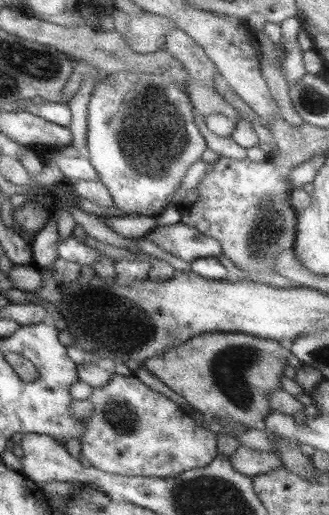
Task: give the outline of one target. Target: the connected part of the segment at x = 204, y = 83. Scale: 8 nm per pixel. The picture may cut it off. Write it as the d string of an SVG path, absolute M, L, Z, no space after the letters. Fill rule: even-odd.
M171 27L166 32L165 46L167 52L171 53L177 60L180 60L187 72L190 74L189 86L187 90L191 93L190 100L194 108L202 119L213 113L219 113L226 117L235 118L239 115L237 110L217 93L215 87L213 87L213 77L219 73L218 69L215 68L214 62L207 56L207 53L203 50L200 44L194 41L184 30L177 27Z

